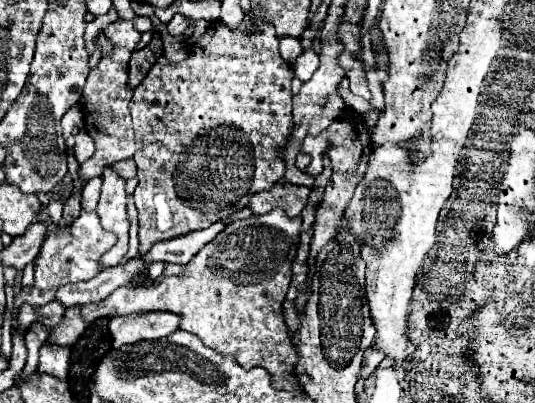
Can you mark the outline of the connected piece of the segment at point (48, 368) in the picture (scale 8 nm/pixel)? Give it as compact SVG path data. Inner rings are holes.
M46 340L40 348L40 364L38 370L50 376L56 376L58 380L66 380L68 376L68 366L70 366L70 346L60 346L52 344Z

